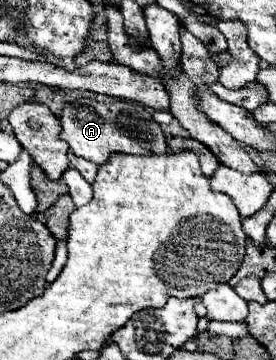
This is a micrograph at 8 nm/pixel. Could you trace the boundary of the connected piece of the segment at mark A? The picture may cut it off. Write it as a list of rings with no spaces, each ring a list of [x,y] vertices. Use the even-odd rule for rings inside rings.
[[[75,98],[73,102],[65,104],[61,118],[61,138],[67,140],[77,156],[95,164],[103,164],[113,152],[143,156],[167,152],[167,142],[159,124],[153,120],[153,110],[137,102],[119,100],[117,104],[103,104],[91,98]]]

